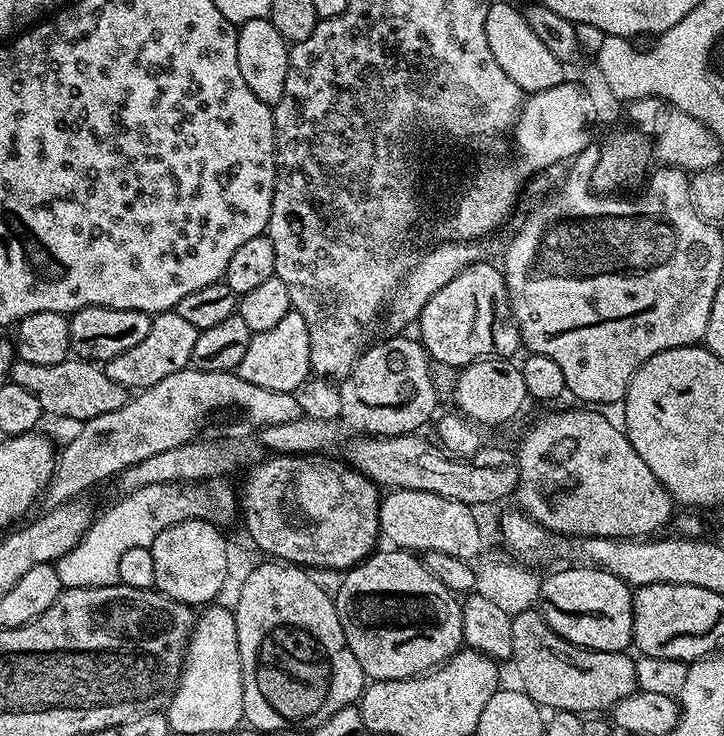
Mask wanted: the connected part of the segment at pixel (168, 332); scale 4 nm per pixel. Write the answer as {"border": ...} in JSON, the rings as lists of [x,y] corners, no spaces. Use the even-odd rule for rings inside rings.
{"border":[[[175,310],[171,312],[157,312],[152,316],[150,334],[138,342],[138,346],[130,346],[130,350],[122,350],[114,358],[110,358],[104,365],[106,378],[118,382],[129,390],[143,390],[154,386],[154,382],[162,382],[169,374],[189,367],[194,354],[194,342],[198,342],[200,329],[190,326],[182,314]]]}

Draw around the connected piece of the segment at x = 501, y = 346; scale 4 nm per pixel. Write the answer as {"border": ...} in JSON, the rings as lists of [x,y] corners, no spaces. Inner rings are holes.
{"border":[[[488,263],[472,264],[466,270],[462,270],[458,278],[450,278],[450,282],[446,282],[446,286],[442,286],[442,290],[438,290],[438,294],[434,294],[430,302],[426,302],[418,321],[418,339],[435,363],[454,366],[459,370],[476,360],[495,356],[512,358],[515,357],[516,351],[521,351],[520,331],[516,319],[512,317],[512,305],[508,302],[508,287],[504,281],[504,273],[497,265],[495,268]]]}

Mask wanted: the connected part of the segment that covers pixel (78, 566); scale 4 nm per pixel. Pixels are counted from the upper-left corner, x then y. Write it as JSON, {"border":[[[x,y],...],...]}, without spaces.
{"border":[[[228,482],[221,483],[216,500],[207,492],[207,487],[199,483],[170,483],[142,486],[128,495],[121,495],[117,504],[112,504],[104,513],[93,519],[91,527],[70,550],[57,560],[56,573],[64,588],[93,588],[94,586],[114,586],[120,583],[118,565],[125,550],[133,546],[151,548],[154,538],[178,522],[197,518],[218,518],[228,522],[238,516],[238,492]]]}

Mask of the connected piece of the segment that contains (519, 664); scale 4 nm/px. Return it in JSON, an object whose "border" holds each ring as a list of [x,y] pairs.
{"border":[[[535,607],[513,615],[510,630],[514,641],[511,663],[516,664],[516,672],[520,675],[519,687],[533,702],[540,705],[541,709],[577,714],[604,714],[618,702],[622,702],[622,698],[637,691],[636,660],[628,657],[627,651],[599,652],[572,644],[558,635]]]}

